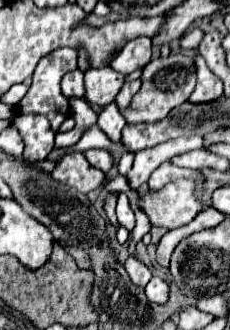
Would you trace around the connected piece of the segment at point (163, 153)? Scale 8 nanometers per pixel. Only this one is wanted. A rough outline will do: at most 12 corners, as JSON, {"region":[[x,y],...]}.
{"region":[[200,136],[176,138],[144,148],[128,172],[130,188],[172,156],[202,148]]}

